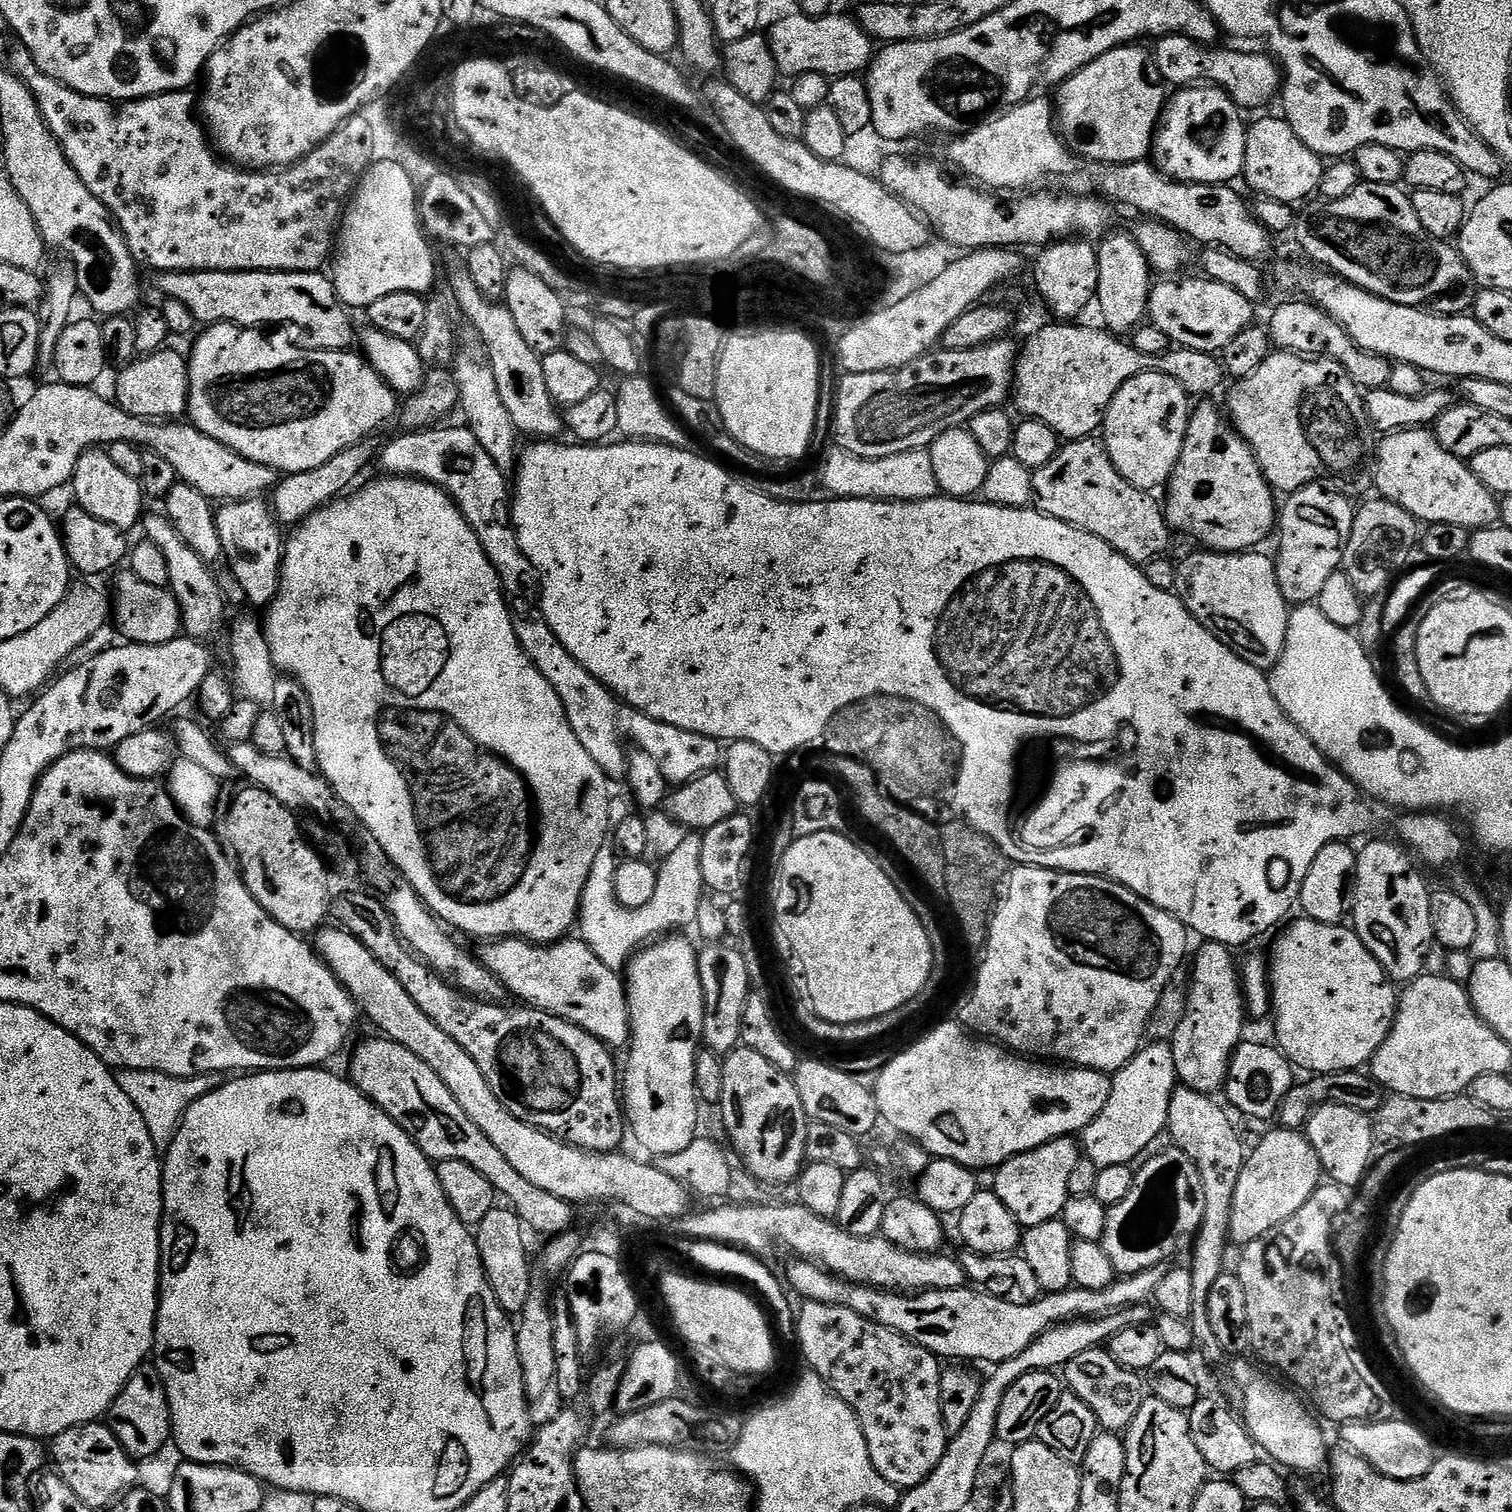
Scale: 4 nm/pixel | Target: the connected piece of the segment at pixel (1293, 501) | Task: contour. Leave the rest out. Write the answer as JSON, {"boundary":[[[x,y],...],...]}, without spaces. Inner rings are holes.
{"boundary":[[[1320,482],[1299,488],[1285,500],[1278,512],[1280,549],[1274,552],[1278,586],[1289,605],[1310,604],[1319,601],[1330,574],[1341,571],[1356,508],[1343,492]]]}

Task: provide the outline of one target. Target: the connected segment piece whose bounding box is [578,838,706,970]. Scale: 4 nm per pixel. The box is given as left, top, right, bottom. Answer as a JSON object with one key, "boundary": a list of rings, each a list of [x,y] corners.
{"boundary":[[[692,838],[686,839],[680,849],[675,850],[674,854],[670,854],[668,858],[659,863],[656,868],[654,894],[650,894],[650,902],[646,902],[646,906],[628,908],[617,902],[613,892],[614,870],[617,863],[618,857],[613,845],[610,842],[600,844],[599,849],[594,854],[594,861],[590,866],[589,877],[586,878],[580,899],[578,936],[586,946],[590,946],[590,950],[594,950],[594,954],[598,954],[598,959],[606,966],[610,966],[613,970],[624,970],[627,969],[628,961],[632,959],[633,955],[649,942],[655,941],[673,930],[680,930],[683,924],[691,925],[695,921],[696,911],[706,892],[706,885],[702,878],[701,854],[698,851],[697,841]]]}

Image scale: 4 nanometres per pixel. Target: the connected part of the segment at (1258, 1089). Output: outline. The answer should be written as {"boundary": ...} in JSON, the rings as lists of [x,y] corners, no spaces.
{"boundary":[[[1251,1038],[1239,1044],[1236,1053],[1232,1055],[1228,1079],[1224,1081],[1222,1089],[1223,1095],[1228,1095],[1227,1103],[1233,1109],[1236,1107],[1242,1115],[1253,1116],[1256,1120],[1268,1120],[1271,1116],[1273,1119],[1279,1113],[1286,1094],[1294,1087],[1292,1061],[1280,1051],[1279,1047],[1269,1044],[1259,1044]]]}

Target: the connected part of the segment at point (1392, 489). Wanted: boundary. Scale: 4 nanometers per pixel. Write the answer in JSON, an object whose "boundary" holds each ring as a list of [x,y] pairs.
{"boundary":[[[1405,428],[1402,432],[1387,433],[1379,441],[1376,450],[1374,488],[1383,499],[1402,506],[1417,522],[1430,524],[1453,524],[1469,530],[1493,527],[1500,520],[1501,501],[1478,478],[1474,478],[1471,467],[1450,450],[1444,450],[1436,441],[1435,431],[1428,428]]]}

